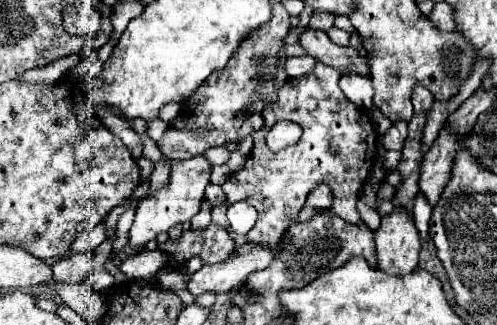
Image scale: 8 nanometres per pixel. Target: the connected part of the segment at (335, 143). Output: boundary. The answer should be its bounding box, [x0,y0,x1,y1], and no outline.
[211,61,377,249]

